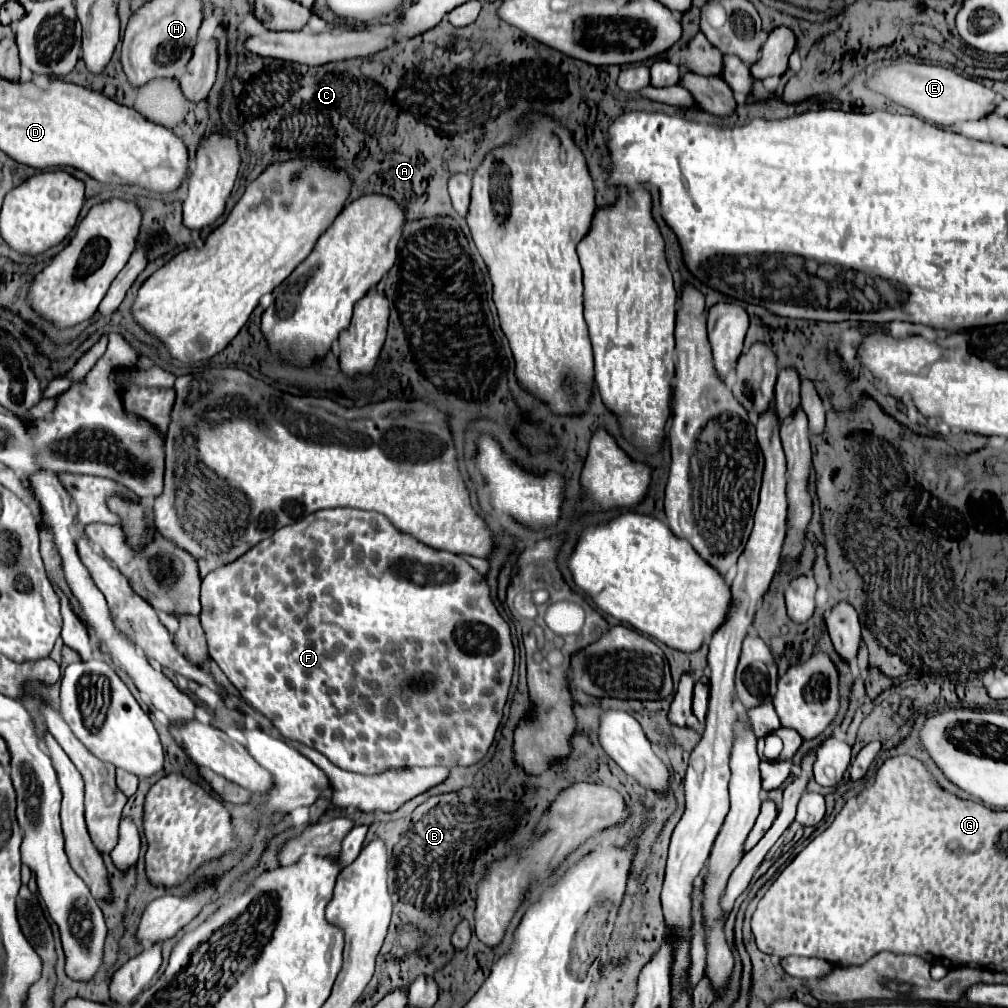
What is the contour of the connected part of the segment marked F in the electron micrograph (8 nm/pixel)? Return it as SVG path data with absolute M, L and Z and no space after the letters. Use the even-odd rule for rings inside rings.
M328 508L276 530L274 536L262 540L258 546L254 546L254 550L238 558L238 562L220 566L218 570L210 572L202 580L200 600L200 620L206 630L210 656L238 688L242 698L262 716L266 716L286 740L296 740L308 748L314 748L342 770L356 774L382 774L388 770L412 766L472 766L486 756L508 700L514 672L514 646L510 628L490 598L490 586L486 578L476 572L462 556L424 546L414 536L394 528L384 514L356 508Z

